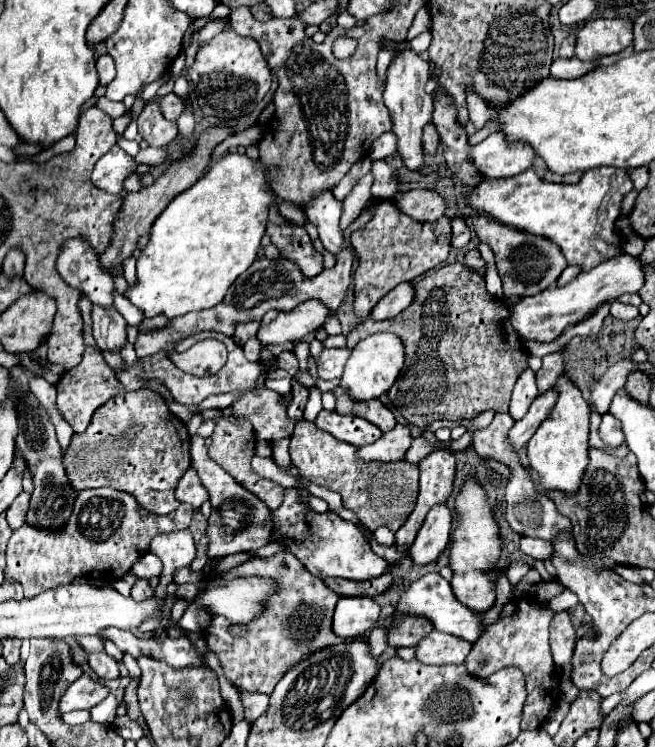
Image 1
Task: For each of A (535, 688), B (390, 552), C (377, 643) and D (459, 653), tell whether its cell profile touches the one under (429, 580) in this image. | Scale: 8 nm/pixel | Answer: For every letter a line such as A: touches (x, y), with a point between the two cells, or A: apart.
A: touches (479, 637)
B: apart
C: apart
D: touches (452, 635)

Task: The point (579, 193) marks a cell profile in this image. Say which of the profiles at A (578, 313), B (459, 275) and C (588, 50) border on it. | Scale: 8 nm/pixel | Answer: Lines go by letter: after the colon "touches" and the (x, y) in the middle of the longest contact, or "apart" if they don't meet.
A: touches (602, 261)
B: apart
C: apart

